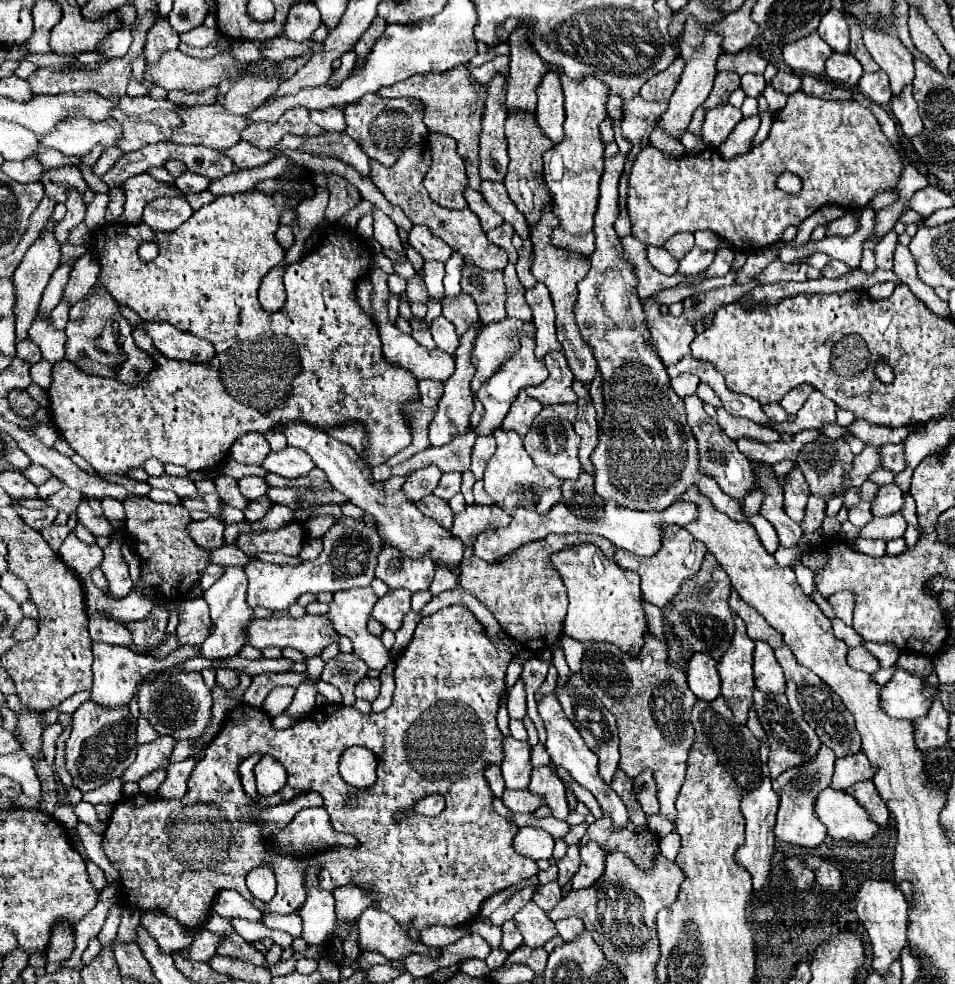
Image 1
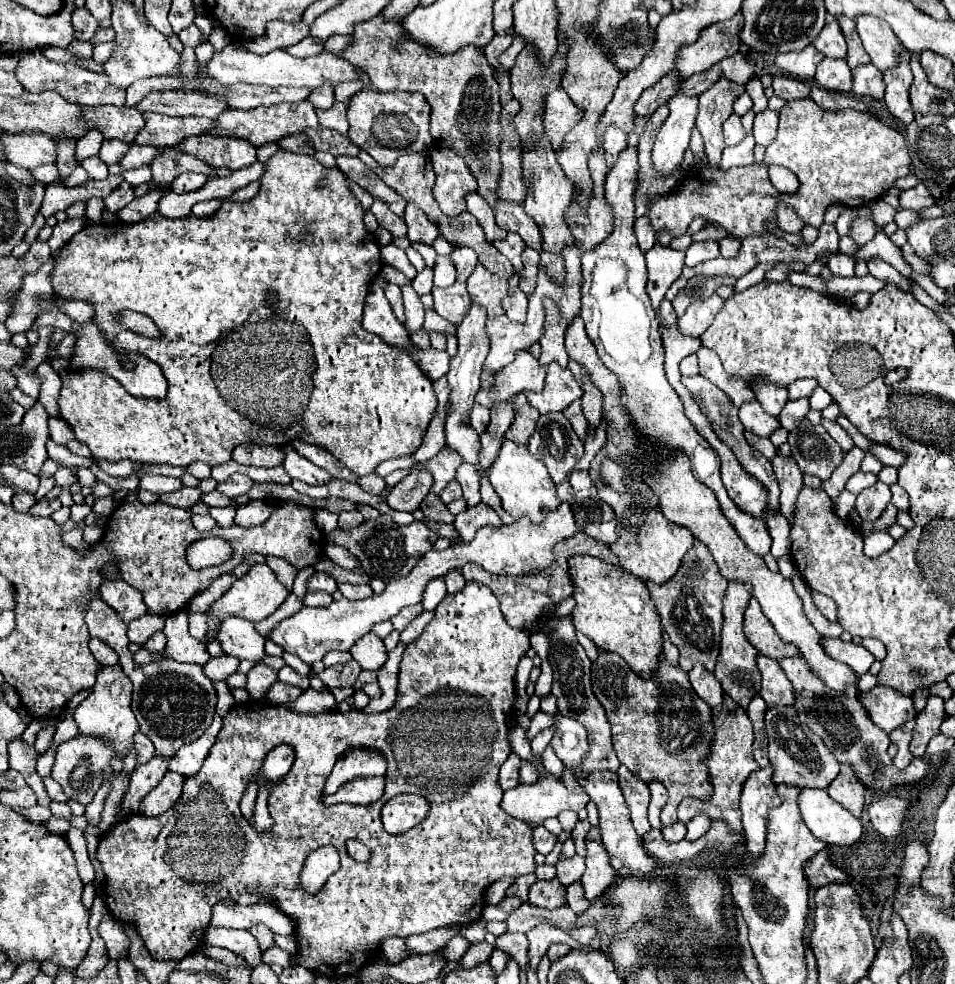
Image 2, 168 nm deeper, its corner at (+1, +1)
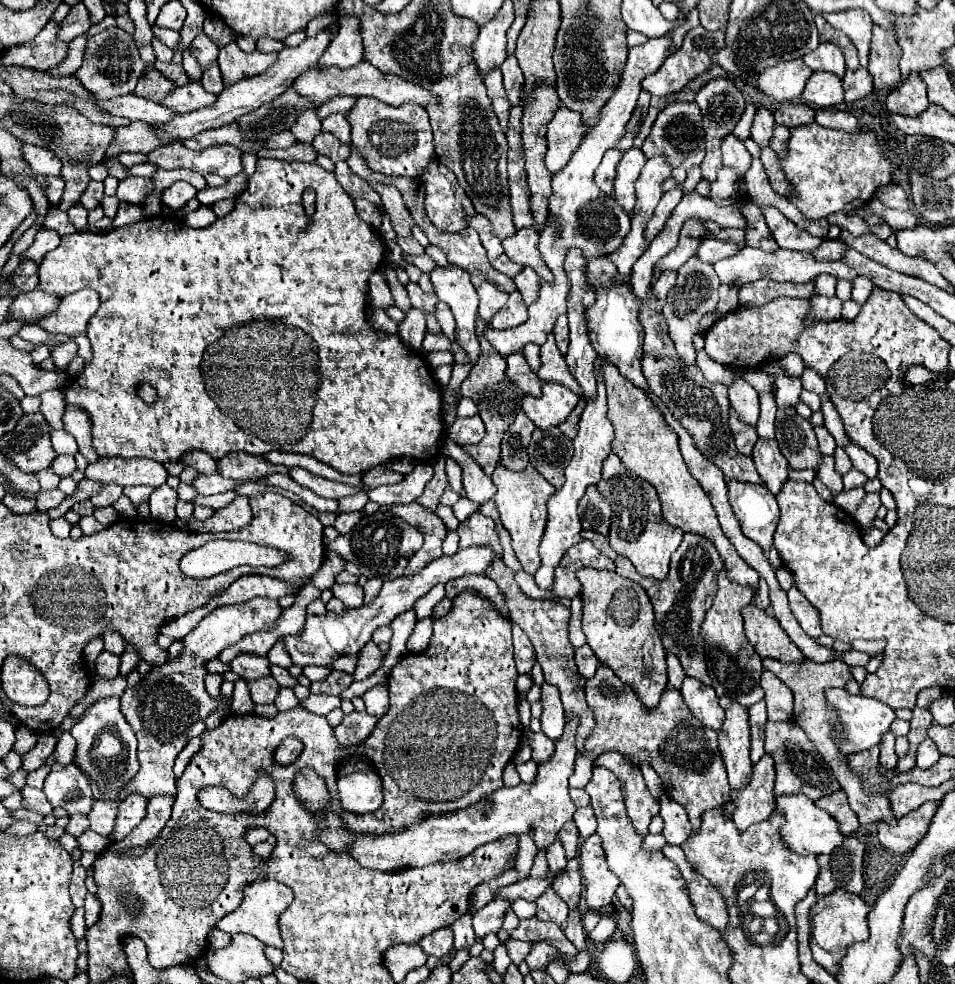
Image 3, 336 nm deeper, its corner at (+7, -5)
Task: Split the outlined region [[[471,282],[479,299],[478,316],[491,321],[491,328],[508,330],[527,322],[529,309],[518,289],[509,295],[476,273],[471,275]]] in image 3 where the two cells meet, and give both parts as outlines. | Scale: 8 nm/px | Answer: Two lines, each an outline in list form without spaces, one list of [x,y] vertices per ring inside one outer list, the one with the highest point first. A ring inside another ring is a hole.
[[[473,273],[471,282],[479,299],[479,318],[486,322],[492,321],[492,317],[508,302],[509,294],[490,284],[480,274]]]
[[[518,289],[511,292],[506,305],[492,317],[491,328],[508,330],[527,322],[529,309]]]

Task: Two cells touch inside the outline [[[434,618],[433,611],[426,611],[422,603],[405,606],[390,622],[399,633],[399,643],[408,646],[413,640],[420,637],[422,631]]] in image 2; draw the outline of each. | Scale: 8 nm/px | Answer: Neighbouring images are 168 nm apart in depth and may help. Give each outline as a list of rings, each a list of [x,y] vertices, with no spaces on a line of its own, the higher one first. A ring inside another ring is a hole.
[[[422,603],[405,606],[405,608],[402,608],[402,610],[400,610],[396,616],[392,617],[390,622],[392,622],[393,628],[395,628],[398,633],[401,633],[404,629],[406,629],[406,626],[412,622],[412,619],[416,618],[416,616],[421,614],[422,611],[424,611]]]
[[[422,611],[421,614],[412,619],[412,622],[406,626],[403,632],[399,633],[399,643],[408,646],[413,640],[420,637],[420,634],[428,626],[428,623],[432,621],[432,618],[434,618],[433,611]]]

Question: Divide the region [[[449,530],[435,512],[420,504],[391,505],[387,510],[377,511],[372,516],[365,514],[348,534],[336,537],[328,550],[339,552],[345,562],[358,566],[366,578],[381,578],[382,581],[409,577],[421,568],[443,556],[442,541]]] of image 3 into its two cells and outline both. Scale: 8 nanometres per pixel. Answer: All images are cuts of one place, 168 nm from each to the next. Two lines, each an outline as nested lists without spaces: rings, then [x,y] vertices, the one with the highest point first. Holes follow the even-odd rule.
[[[416,501],[406,505],[391,505],[390,511],[414,528],[420,529],[423,535],[423,545],[409,560],[408,567],[404,570],[404,577],[414,575],[425,565],[443,556],[442,541],[449,530],[435,512],[428,511]]]
[[[389,508],[384,512],[377,511],[372,516],[365,514],[348,534],[336,537],[328,545],[328,550],[339,552],[345,562],[358,566],[361,574],[366,578],[381,578],[382,581],[390,581],[403,576],[409,560],[422,545],[423,535],[420,529],[414,528],[399,516],[393,515]]]

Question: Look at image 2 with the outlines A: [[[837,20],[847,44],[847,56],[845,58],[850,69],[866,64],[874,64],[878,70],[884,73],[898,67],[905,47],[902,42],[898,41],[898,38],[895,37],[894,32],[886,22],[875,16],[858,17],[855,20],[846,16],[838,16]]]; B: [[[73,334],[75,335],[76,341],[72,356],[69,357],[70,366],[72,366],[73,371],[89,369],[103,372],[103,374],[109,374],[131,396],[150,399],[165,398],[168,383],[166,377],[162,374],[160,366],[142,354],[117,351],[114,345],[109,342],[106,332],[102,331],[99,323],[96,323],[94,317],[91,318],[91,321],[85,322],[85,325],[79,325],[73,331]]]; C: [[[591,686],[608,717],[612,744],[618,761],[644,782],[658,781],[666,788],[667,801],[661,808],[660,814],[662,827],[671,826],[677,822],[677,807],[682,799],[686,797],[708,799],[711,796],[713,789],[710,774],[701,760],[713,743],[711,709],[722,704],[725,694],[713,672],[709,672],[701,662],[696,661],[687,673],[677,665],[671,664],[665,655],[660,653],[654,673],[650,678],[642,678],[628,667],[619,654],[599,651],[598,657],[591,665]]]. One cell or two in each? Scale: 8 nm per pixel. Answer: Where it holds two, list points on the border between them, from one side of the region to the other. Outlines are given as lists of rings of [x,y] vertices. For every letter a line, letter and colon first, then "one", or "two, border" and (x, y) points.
A: two, border (855, 20), (855, 30), (865, 51), (869, 55), (871, 63)
B: one
C: two, border (688, 673), (687, 677), (691, 688), (710, 709)

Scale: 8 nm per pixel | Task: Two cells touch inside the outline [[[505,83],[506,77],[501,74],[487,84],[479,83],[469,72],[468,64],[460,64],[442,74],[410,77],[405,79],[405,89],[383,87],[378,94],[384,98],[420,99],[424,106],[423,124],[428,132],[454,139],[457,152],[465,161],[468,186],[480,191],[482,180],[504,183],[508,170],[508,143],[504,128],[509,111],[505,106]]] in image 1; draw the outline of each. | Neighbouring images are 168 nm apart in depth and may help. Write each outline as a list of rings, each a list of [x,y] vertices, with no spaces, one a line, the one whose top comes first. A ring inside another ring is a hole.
[[[460,64],[442,74],[424,74],[405,79],[405,89],[383,87],[378,91],[384,98],[412,97],[420,99],[424,106],[423,124],[428,132],[435,132],[446,137],[452,137],[457,143],[457,152],[466,165],[468,186],[480,191],[482,179],[479,169],[481,121],[487,100],[486,84],[475,80],[469,72],[468,64]]]
[[[501,74],[486,84],[487,100],[480,133],[479,169],[482,180],[504,183],[508,170],[508,143],[505,135],[505,122],[508,109],[505,106],[506,77]]]

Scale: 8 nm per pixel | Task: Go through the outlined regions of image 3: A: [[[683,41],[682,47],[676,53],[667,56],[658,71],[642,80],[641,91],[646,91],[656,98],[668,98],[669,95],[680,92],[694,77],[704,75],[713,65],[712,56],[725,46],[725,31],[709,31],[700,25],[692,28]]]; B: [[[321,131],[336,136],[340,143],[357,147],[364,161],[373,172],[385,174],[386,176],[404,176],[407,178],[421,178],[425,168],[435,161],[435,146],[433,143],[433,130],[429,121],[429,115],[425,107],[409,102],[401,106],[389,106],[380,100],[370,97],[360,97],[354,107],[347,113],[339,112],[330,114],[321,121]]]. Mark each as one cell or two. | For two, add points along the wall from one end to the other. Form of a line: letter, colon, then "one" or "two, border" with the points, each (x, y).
A: one
B: two, border (347, 113), (346, 119), (350, 127), (351, 140)

